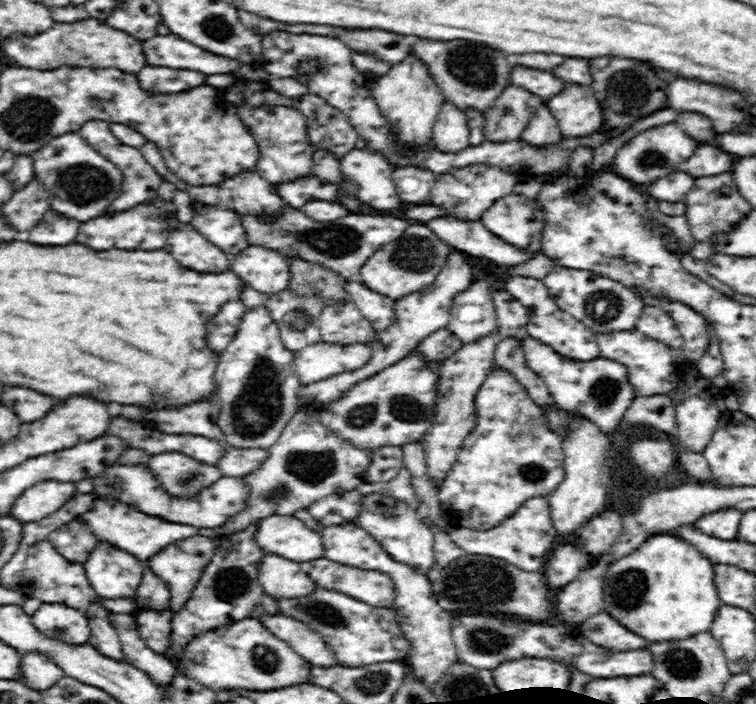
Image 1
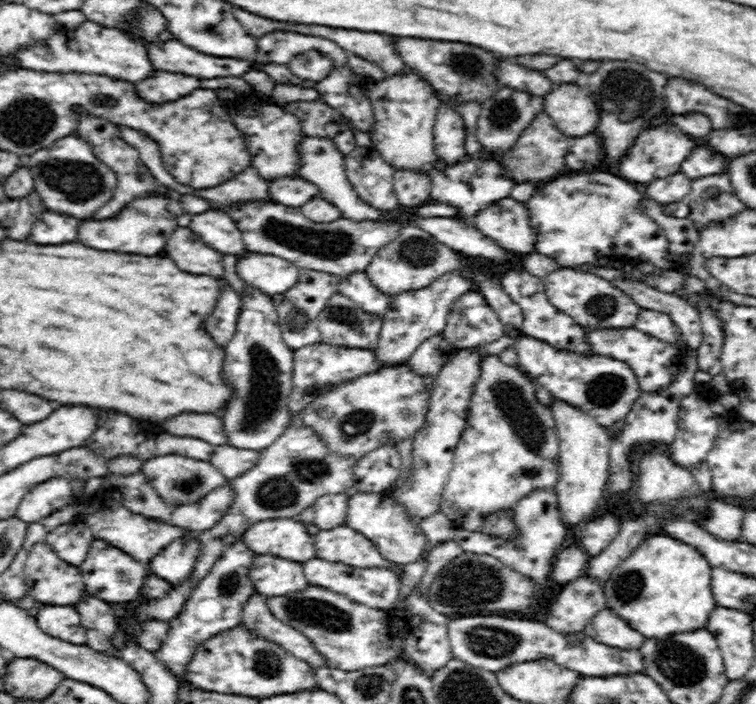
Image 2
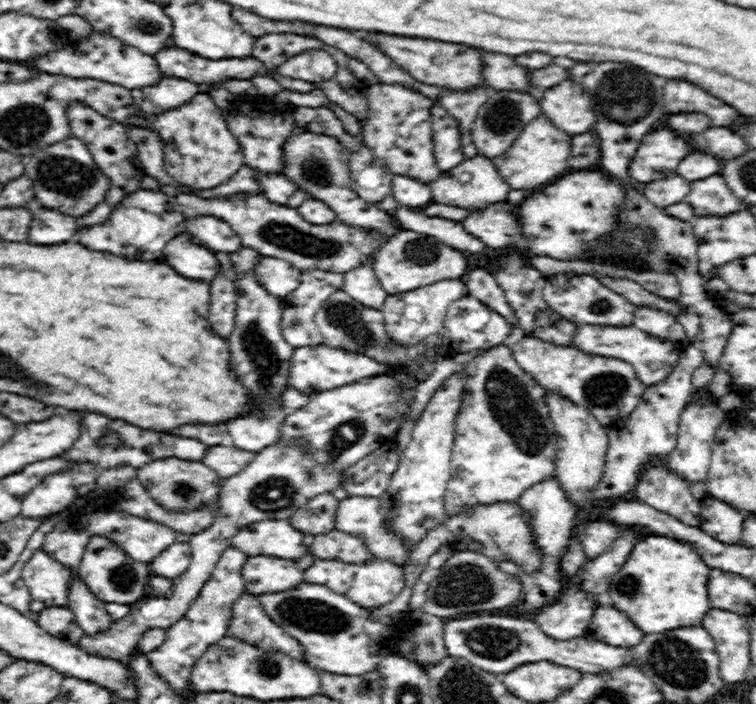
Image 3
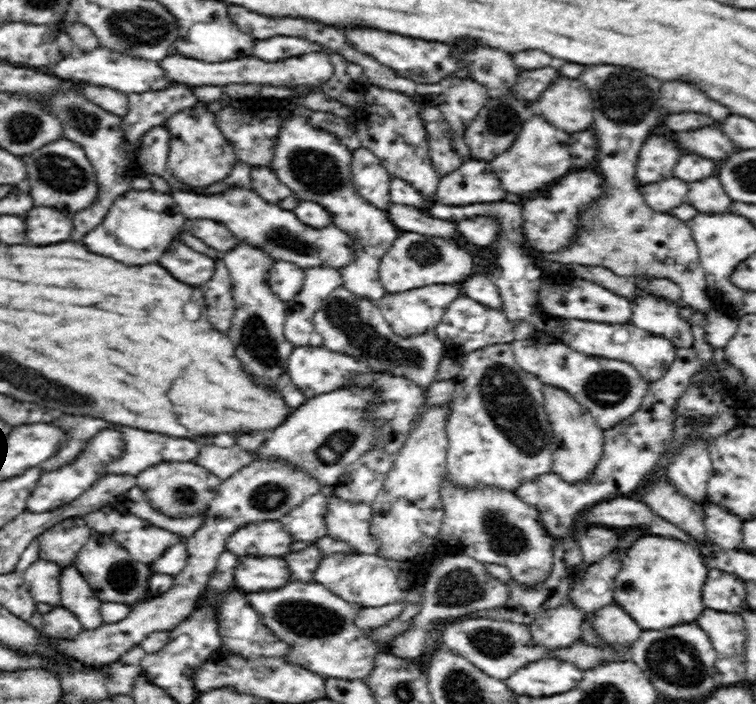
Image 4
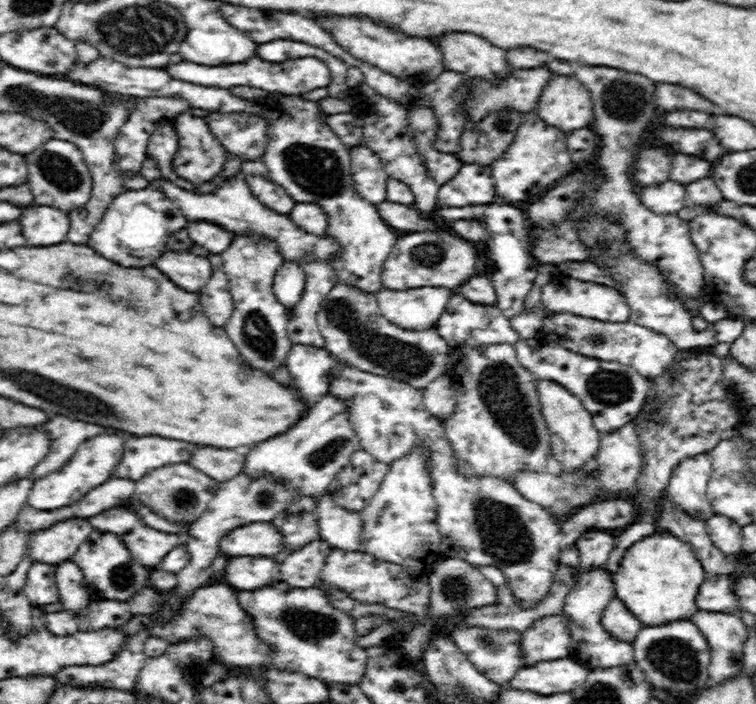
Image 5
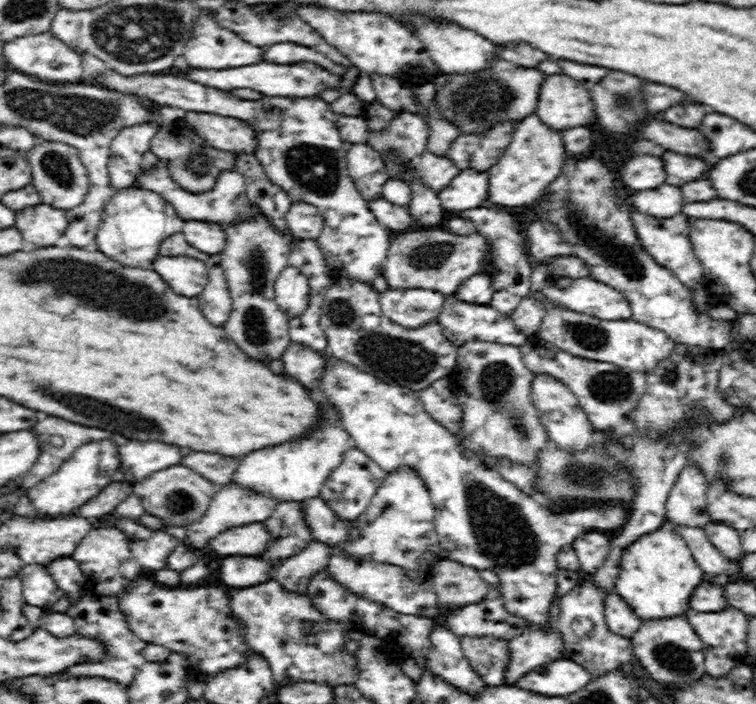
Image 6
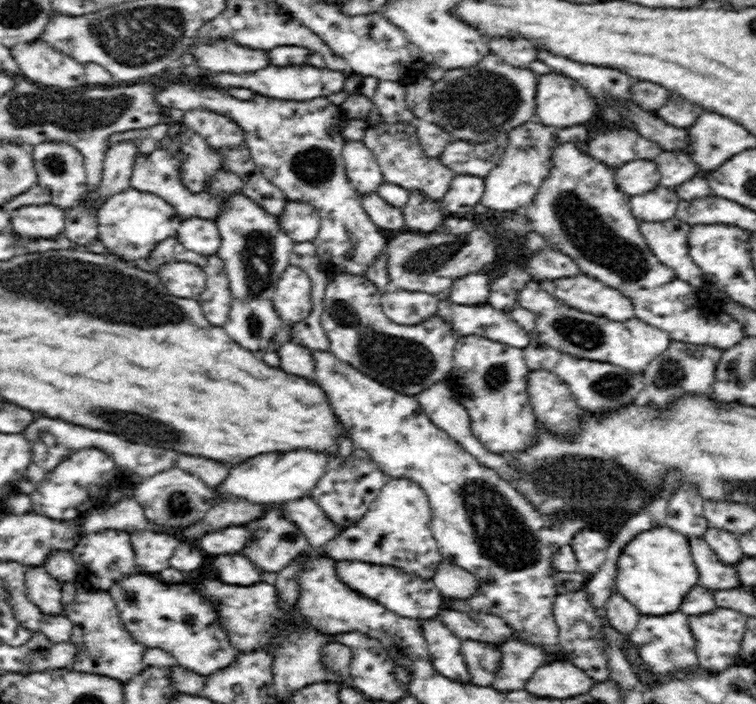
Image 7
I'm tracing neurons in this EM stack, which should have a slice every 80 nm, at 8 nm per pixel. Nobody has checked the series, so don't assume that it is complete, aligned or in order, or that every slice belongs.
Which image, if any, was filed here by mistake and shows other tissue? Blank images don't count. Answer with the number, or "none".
none

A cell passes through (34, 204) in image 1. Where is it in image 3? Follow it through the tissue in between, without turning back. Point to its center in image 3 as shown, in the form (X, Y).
(13, 225)

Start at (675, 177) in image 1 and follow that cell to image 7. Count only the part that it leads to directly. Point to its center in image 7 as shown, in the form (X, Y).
(661, 204)

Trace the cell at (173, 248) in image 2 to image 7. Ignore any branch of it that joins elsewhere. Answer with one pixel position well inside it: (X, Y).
(185, 281)

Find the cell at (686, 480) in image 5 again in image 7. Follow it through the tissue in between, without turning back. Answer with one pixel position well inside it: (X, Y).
(685, 514)

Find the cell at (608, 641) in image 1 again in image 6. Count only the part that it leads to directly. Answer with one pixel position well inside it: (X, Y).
(621, 621)

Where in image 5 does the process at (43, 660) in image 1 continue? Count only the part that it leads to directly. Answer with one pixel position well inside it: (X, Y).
(15, 703)

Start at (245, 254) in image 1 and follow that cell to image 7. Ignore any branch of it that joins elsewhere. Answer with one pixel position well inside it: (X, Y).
(293, 299)

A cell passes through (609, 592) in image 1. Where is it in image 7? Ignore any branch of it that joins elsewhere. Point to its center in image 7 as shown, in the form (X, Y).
(655, 571)

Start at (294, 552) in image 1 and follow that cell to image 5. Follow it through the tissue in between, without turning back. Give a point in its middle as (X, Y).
(257, 539)

